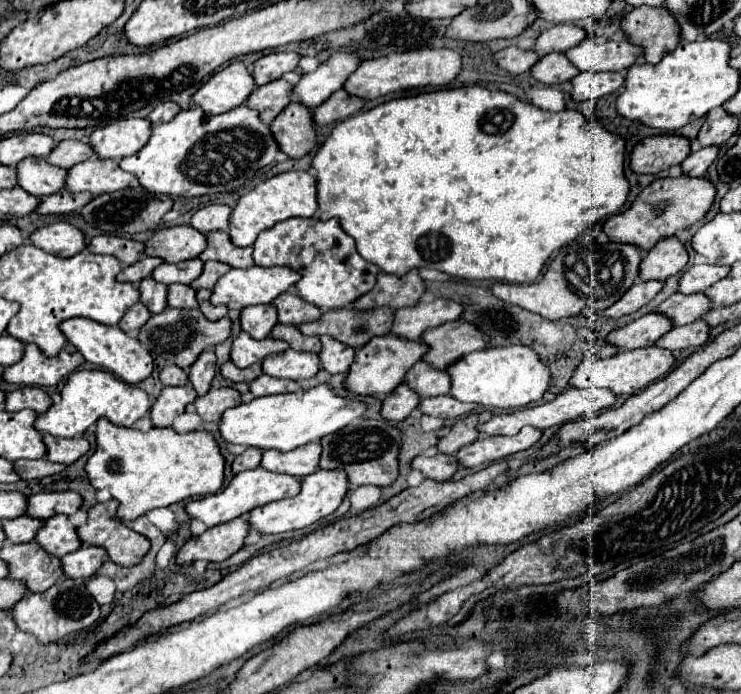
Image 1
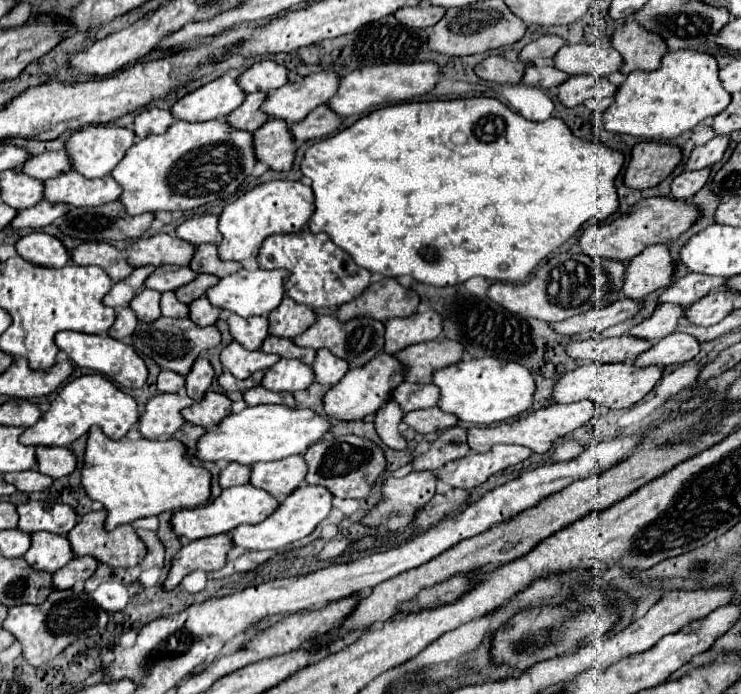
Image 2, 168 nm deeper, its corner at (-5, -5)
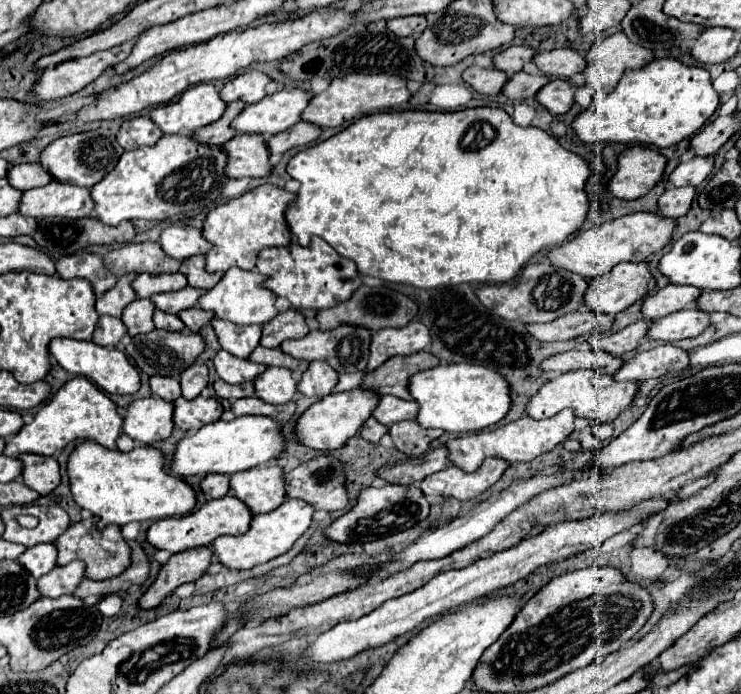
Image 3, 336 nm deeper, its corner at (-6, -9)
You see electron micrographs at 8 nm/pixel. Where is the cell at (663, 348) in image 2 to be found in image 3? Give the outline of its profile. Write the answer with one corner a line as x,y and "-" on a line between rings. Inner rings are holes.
659,345
655,349
637,353
625,361
619,373
613,375
615,381
647,381
657,379
669,371
683,371
689,365
689,355
675,345

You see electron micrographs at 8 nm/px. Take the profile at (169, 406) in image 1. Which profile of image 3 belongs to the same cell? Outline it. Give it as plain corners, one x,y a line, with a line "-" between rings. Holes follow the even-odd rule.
147,397
137,399
127,405
123,417
123,433
141,445
151,445
155,441
167,439
173,431
173,403

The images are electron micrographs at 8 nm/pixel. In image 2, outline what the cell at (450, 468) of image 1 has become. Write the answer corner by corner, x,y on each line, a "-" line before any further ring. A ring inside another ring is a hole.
414,471
402,479
388,477
382,485
384,499
364,517
364,523
370,527
386,525
392,533
402,531
414,519
418,507
436,495
436,485
434,471

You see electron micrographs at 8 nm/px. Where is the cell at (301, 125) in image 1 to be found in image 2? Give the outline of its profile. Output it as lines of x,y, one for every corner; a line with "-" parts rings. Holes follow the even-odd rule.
270,119
254,133
258,161
268,163
274,171
290,171
296,157
296,141
290,125
280,119

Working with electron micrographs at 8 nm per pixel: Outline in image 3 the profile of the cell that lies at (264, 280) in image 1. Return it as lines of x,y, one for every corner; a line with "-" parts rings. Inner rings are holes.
229,269
223,273
221,281
209,289
201,299
199,299
199,307
201,309
209,309
215,313
217,319
223,319
223,321
231,321
231,323
237,323
237,325
251,325
251,323
257,323
257,325
263,325
267,321
271,321
279,311
275,307
275,293
271,293
269,289
261,289
259,281
263,277
259,277
255,271
243,271
243,269

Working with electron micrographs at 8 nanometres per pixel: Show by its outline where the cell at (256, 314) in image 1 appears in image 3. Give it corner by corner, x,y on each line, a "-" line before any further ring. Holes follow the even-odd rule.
211,319
211,327
217,335
217,341
221,345
221,349
229,351
235,357
247,359
253,349
259,345
261,339
261,327
259,325
231,325
229,321
219,321
219,319

